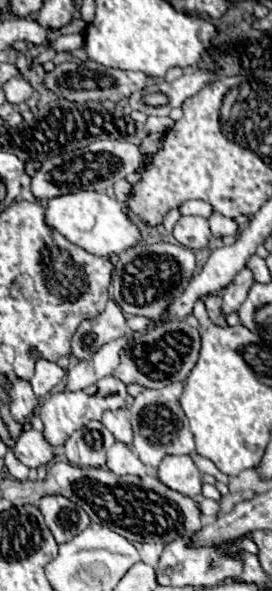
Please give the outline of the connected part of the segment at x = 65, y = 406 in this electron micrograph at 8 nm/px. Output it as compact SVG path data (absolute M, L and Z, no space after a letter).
M107 376L81 392L53 392L41 404L41 410L39 410L39 416L43 420L43 436L51 446L63 446L75 430L85 426L85 422L101 420L105 410L125 408L125 400L127 400L125 384L121 380L115 380L113 376Z

